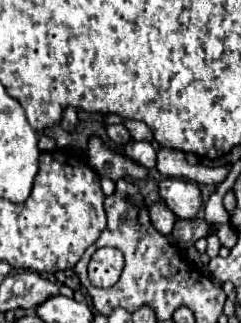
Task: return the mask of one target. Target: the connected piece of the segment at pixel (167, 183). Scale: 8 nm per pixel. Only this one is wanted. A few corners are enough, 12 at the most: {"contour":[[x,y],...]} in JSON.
{"contour":[[165,177],[159,195],[179,219],[201,209],[197,183]]}

